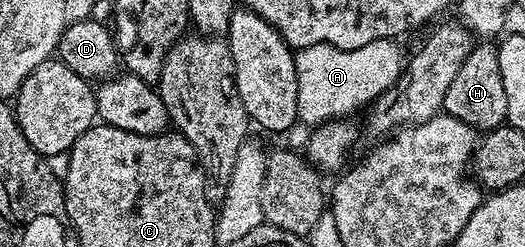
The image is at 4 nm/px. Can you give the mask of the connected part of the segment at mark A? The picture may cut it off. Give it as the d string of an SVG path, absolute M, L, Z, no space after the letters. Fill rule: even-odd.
M393 39L372 41L360 49L340 49L327 43L301 48L294 56L298 82L298 118L313 129L352 115L357 107L373 104L402 75L404 55Z

